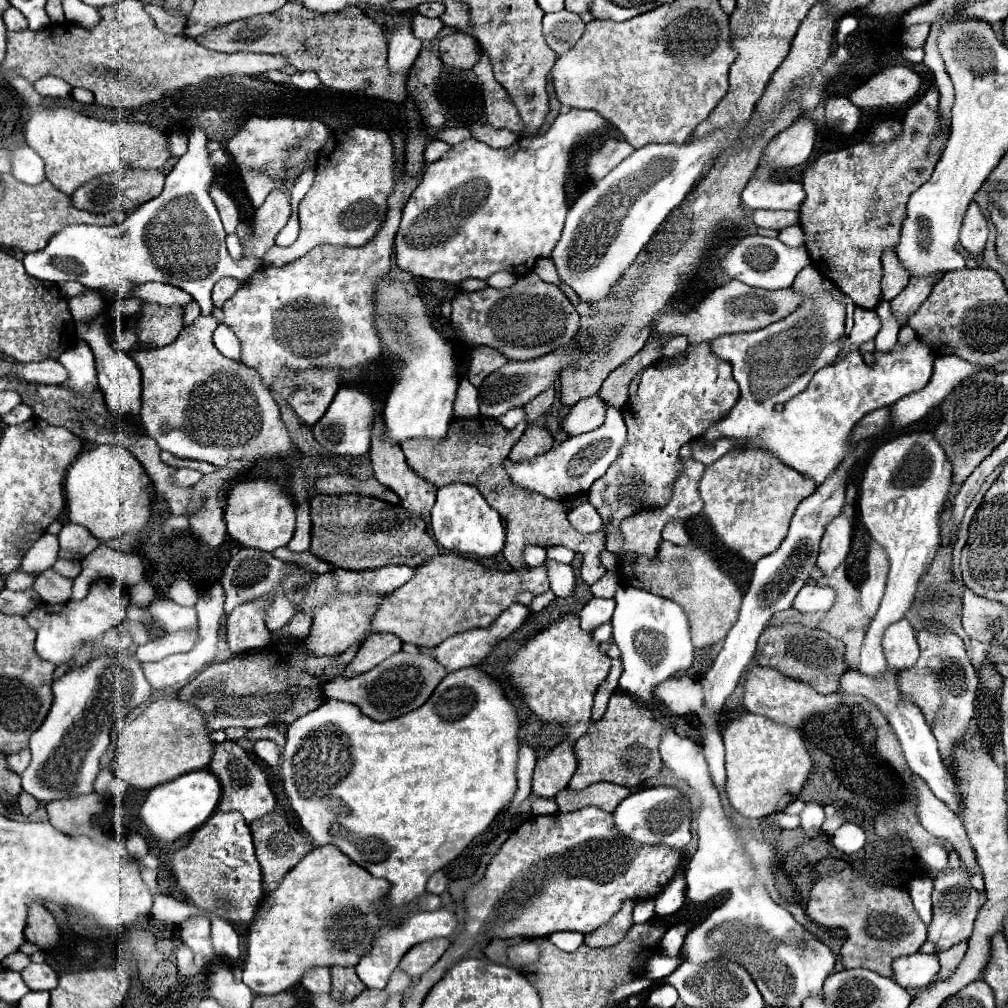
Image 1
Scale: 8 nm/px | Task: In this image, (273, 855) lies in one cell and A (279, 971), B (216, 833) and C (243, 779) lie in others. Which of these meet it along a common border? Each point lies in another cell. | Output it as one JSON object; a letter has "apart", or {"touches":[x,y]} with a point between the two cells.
{"A":{"touches":[291,869]},"B":{"touches":[256,858]},"C":{"touches":[262,816]}}

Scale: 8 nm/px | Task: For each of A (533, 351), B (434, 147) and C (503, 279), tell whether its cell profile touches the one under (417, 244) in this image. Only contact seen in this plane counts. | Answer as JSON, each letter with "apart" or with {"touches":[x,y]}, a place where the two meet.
{"A":{"touches":[525,273]},"B":{"touches":[440,158]},"C":{"touches":[503,270]}}

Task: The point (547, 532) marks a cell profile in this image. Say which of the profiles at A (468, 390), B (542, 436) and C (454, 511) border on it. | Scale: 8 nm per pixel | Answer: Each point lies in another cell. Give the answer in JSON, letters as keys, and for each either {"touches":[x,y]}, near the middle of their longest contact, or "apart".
{"A":{"touches":[466,417]},"B":{"touches":[517,441]},"C":{"touches":[486,503]}}

